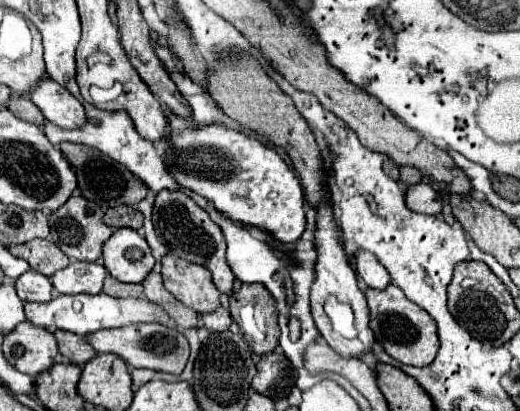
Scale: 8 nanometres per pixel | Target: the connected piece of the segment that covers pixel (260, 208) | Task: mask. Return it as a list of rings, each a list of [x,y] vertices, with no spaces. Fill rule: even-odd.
[[[220,123],[170,131],[164,165],[178,187],[212,201],[216,211],[238,225],[258,227],[282,243],[294,243],[306,229],[300,179],[268,145]]]

